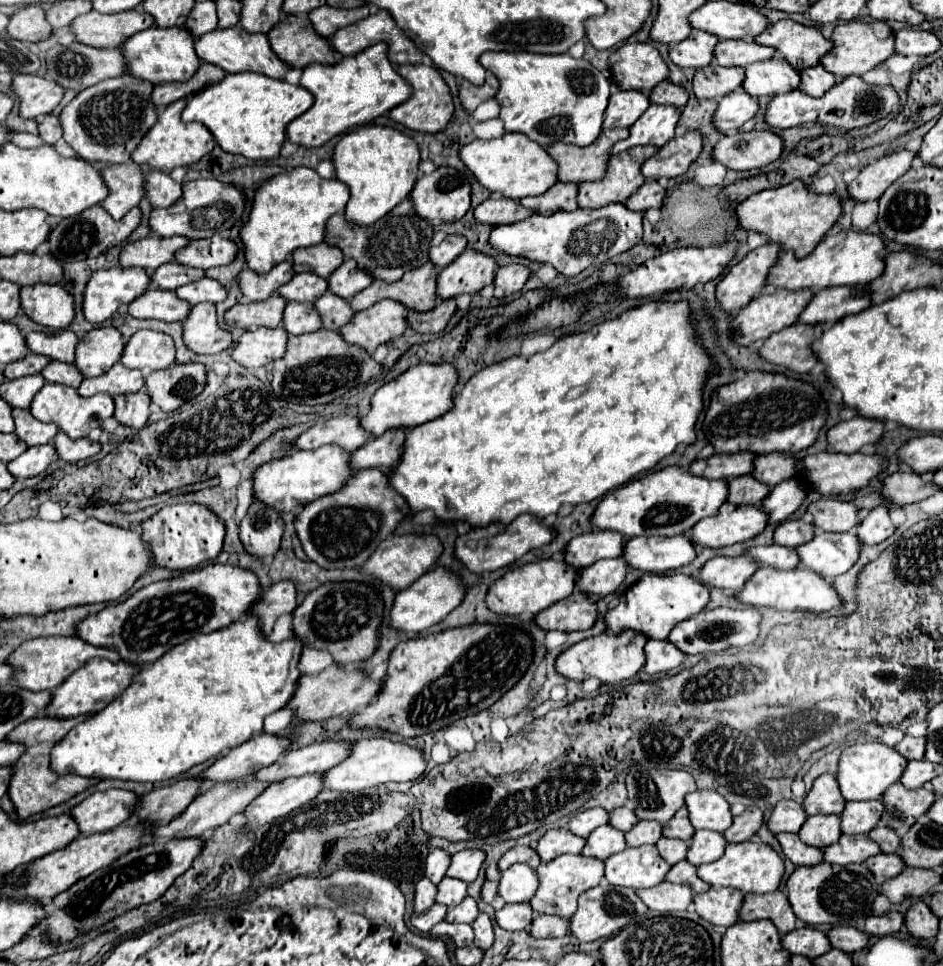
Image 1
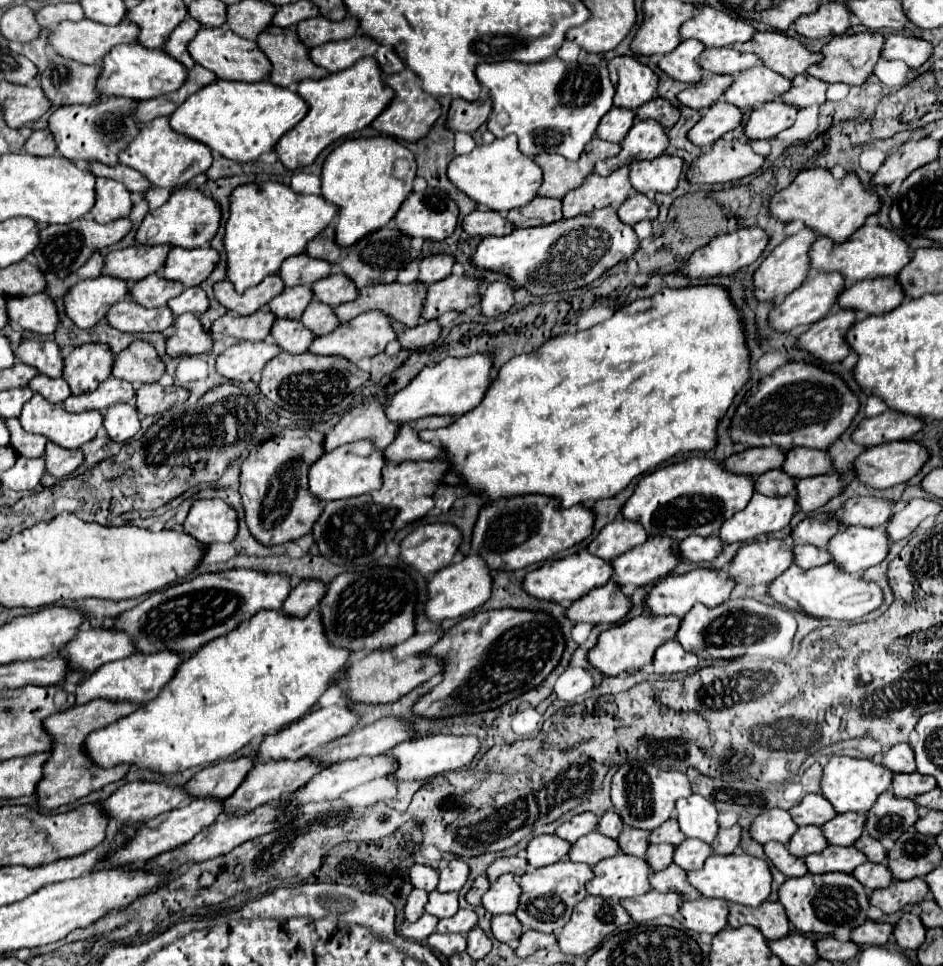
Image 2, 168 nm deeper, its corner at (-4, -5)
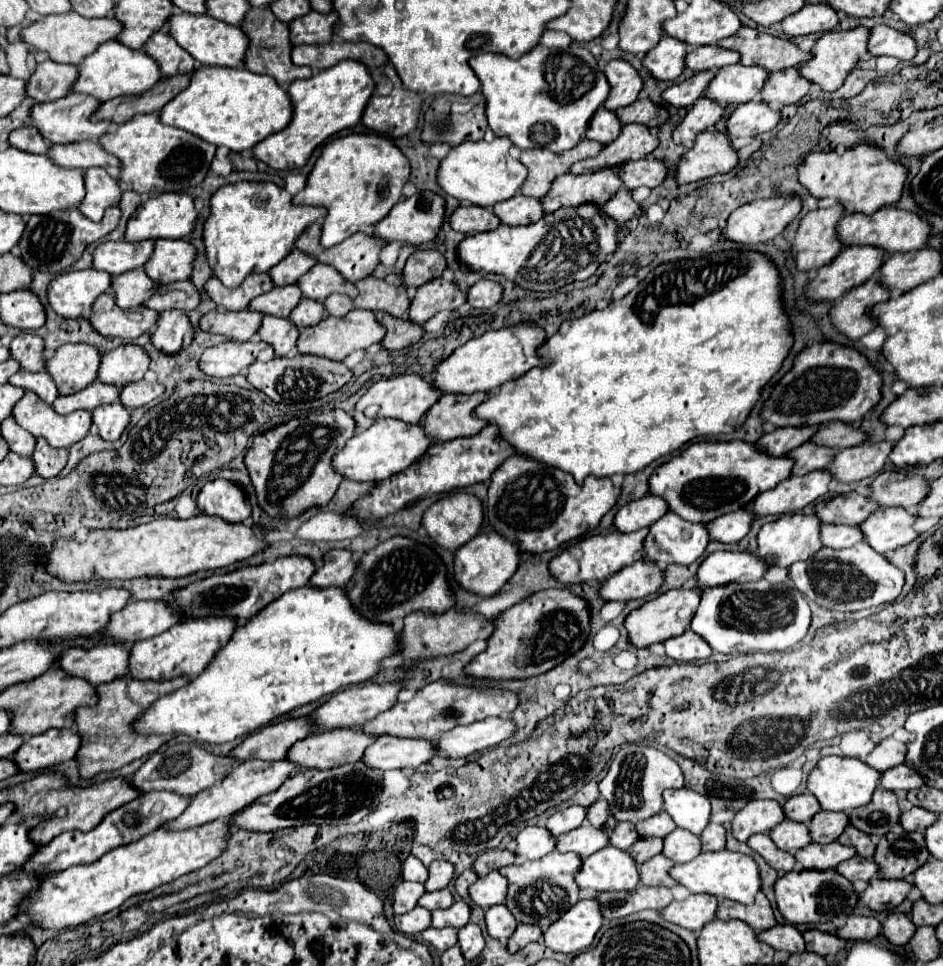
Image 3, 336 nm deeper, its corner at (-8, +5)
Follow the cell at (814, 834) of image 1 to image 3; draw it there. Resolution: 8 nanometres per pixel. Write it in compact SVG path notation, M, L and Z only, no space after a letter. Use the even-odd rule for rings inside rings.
M783 820L775 828L771 828L769 838L775 842L777 848L781 848L785 852L795 852L795 850L811 844L811 836L807 832L807 826L795 824L791 820Z

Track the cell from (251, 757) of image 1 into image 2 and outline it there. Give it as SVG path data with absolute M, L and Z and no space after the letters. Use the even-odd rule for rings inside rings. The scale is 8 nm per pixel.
M329 706L329 708L319 708L313 714L305 714L297 722L291 722L289 726L281 728L275 734L263 736L257 752L253 754L255 762L271 762L271 760L301 760L309 754L313 754L317 748L325 746L327 742L341 738L349 734L357 724L357 716L351 712L351 708L345 706Z

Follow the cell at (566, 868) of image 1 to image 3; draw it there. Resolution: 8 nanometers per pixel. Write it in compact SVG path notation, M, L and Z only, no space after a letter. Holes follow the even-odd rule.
M553 850L547 856L533 862L499 868L499 874L507 878L505 906L519 924L537 924L543 930L549 928L549 924L559 920L579 900L579 888L575 884L575 872L579 872L579 864L581 858L573 852L561 854Z

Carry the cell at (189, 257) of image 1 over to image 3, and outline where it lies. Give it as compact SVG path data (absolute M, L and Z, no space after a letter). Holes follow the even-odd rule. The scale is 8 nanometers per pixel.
M155 240L155 250L145 262L145 274L157 284L189 280L195 260L195 246L187 240Z

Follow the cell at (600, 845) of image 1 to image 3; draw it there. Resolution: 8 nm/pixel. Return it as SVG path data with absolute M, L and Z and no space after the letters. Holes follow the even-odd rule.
M585 822L579 828L557 836L555 848L559 852L575 852L585 860L587 856L591 856L593 852L601 850L607 844L609 844L609 836L605 832L599 832L597 828L591 828L591 824Z

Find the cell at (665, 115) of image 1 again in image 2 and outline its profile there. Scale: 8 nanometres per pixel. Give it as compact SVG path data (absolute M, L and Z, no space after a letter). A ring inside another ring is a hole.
M639 120L633 124L621 146L623 148L617 156L595 164L597 174L607 176L619 166L631 164L631 160L651 160L661 156L669 146L667 128L663 128L657 120Z

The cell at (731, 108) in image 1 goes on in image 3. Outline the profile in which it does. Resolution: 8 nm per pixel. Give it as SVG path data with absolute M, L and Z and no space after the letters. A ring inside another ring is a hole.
M705 96L699 98L693 106L689 106L687 116L673 130L673 142L675 144L693 142L699 132L713 130L713 126L721 116L723 116L723 108L719 104L715 104L713 100L707 100Z

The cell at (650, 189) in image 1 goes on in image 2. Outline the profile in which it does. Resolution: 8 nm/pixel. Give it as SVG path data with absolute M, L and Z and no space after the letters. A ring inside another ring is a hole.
M635 192L631 198L627 198L621 206L619 206L619 218L623 222L627 222L629 226L641 222L641 220L655 220L659 214L659 206L655 204L655 200L647 198L641 192Z

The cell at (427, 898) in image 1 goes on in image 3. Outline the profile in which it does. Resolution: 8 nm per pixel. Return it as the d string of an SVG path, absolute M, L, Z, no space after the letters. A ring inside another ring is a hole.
M399 882L393 892L393 912L405 914L411 908L417 906L417 900L425 894L423 884L411 884L411 882Z

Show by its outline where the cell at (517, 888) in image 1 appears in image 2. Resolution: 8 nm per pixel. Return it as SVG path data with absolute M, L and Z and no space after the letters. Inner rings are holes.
M503 874L497 882L491 884L489 892L483 896L483 906L491 914L511 914L519 908L519 898L523 890L515 874Z

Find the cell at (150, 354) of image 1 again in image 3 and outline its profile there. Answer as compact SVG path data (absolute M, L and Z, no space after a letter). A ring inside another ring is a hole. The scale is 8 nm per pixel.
M121 344L115 350L103 354L97 380L101 380L103 384L115 384L123 388L125 384L143 380L147 368L149 368L149 356L141 346Z

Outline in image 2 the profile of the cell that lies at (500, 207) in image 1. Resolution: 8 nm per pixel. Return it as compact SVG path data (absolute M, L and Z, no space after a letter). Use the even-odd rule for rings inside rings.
M475 210L463 220L463 228L471 236L505 236L515 230L515 224L507 222L505 214L493 210Z

